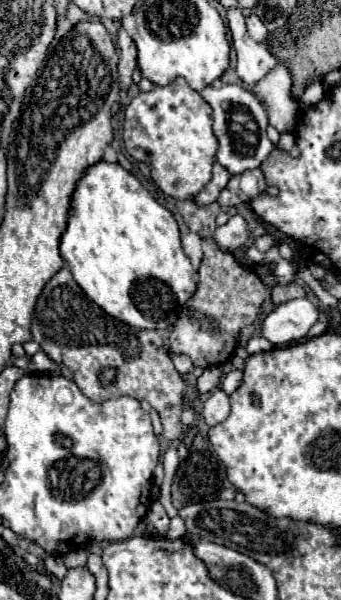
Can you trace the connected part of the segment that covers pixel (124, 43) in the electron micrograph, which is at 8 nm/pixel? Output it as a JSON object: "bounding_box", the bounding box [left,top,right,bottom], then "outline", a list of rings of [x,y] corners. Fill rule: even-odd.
{"bounding_box":[118,27,138,89],"outline":[[[122,27],[118,31],[118,47],[120,47],[120,63],[118,63],[118,71],[120,71],[120,87],[126,89],[132,85],[132,71],[136,69],[138,61],[136,61],[136,43],[132,41],[130,33]]]}

